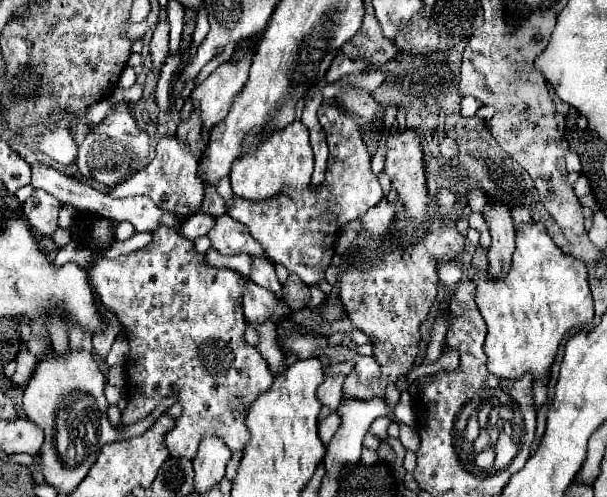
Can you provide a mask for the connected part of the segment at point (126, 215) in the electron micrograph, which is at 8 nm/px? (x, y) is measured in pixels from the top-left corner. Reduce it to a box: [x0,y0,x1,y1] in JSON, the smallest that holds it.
[31,163,181,231]

